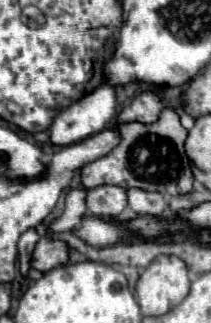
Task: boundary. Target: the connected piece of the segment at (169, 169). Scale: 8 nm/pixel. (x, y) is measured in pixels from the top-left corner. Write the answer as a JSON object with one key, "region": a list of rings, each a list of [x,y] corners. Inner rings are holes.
{"region":[[[164,109],[154,123],[120,123],[120,143],[104,157],[94,159],[82,167],[82,185],[94,189],[100,185],[118,185],[124,189],[136,187],[144,191],[158,191],[162,195],[184,195],[192,191],[192,163],[184,153],[188,131],[180,125],[174,109]]]}

